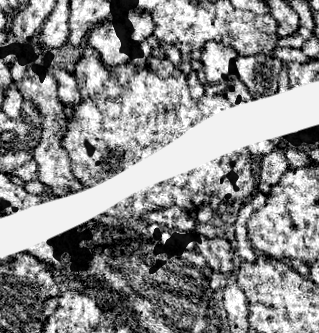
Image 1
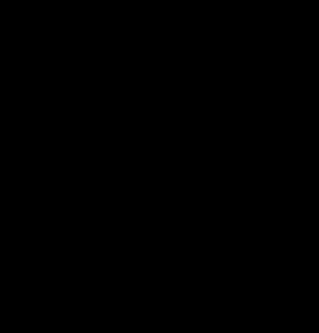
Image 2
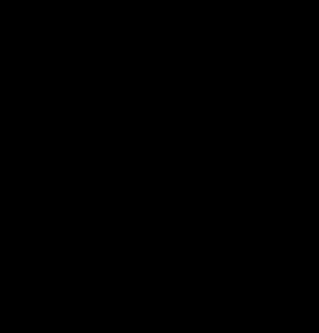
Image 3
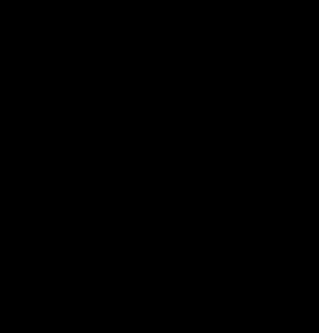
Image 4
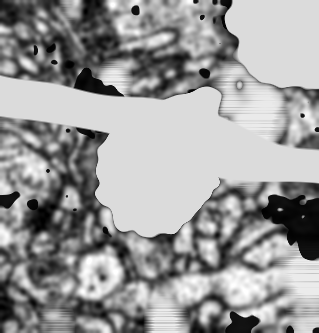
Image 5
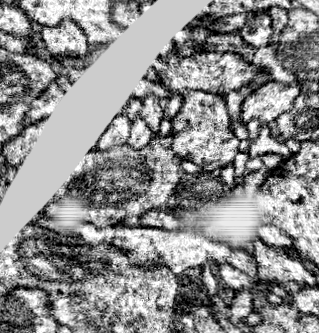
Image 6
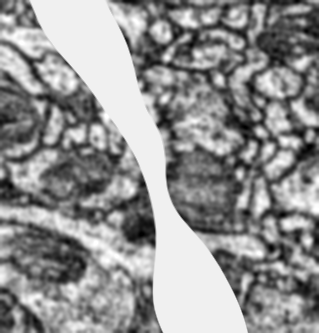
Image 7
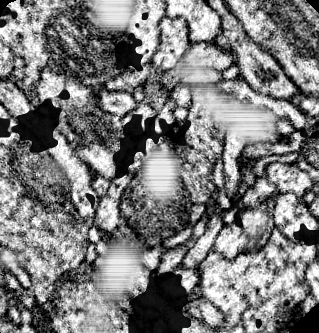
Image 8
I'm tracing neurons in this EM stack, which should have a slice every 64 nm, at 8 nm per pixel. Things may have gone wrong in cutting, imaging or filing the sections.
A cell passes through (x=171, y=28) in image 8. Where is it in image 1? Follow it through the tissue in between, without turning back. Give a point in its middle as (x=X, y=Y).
(x=86, y=10)

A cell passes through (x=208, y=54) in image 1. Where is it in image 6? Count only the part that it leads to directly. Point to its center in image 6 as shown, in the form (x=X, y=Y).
(x=271, y=101)

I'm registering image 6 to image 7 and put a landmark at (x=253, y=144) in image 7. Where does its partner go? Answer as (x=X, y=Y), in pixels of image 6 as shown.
(x=236, y=161)

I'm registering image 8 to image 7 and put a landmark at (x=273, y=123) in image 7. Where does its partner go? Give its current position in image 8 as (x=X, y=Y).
(x=251, y=198)

